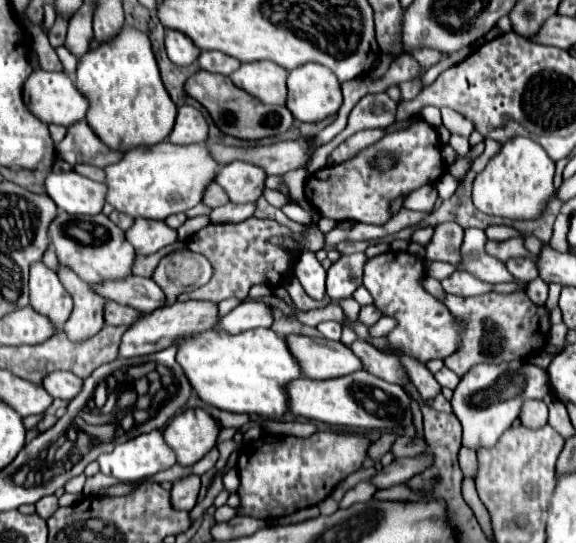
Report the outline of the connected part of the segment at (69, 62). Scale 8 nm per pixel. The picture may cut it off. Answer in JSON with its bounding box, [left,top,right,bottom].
[56,46,78,76]

